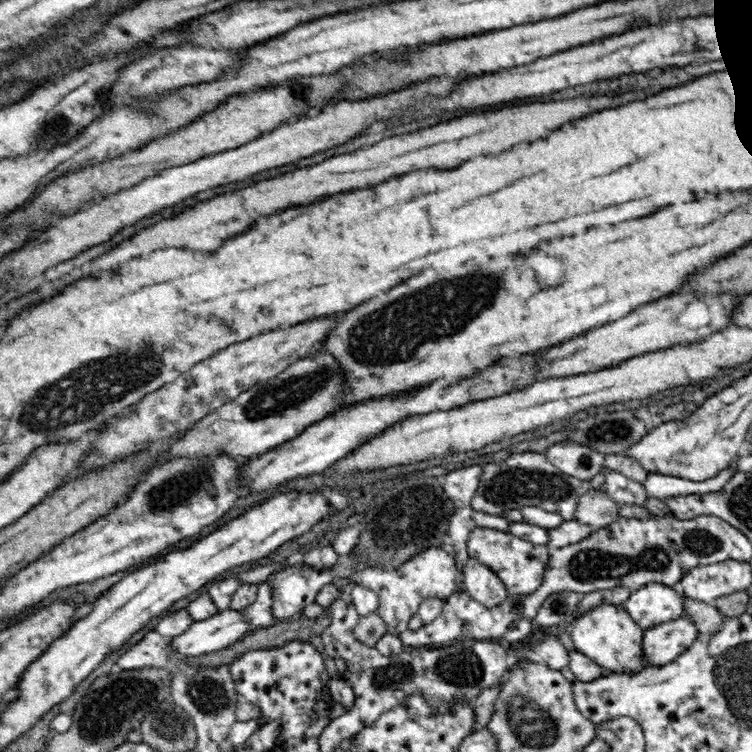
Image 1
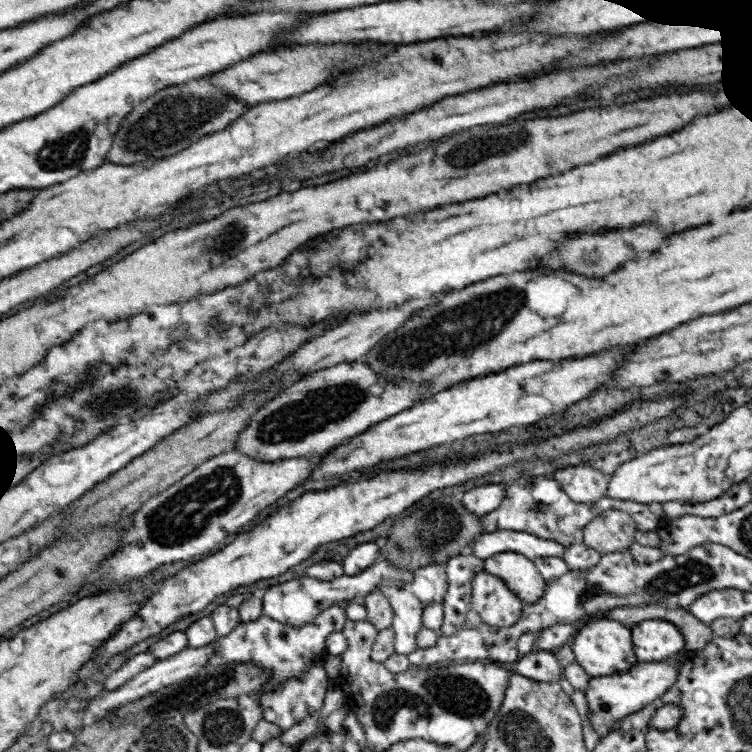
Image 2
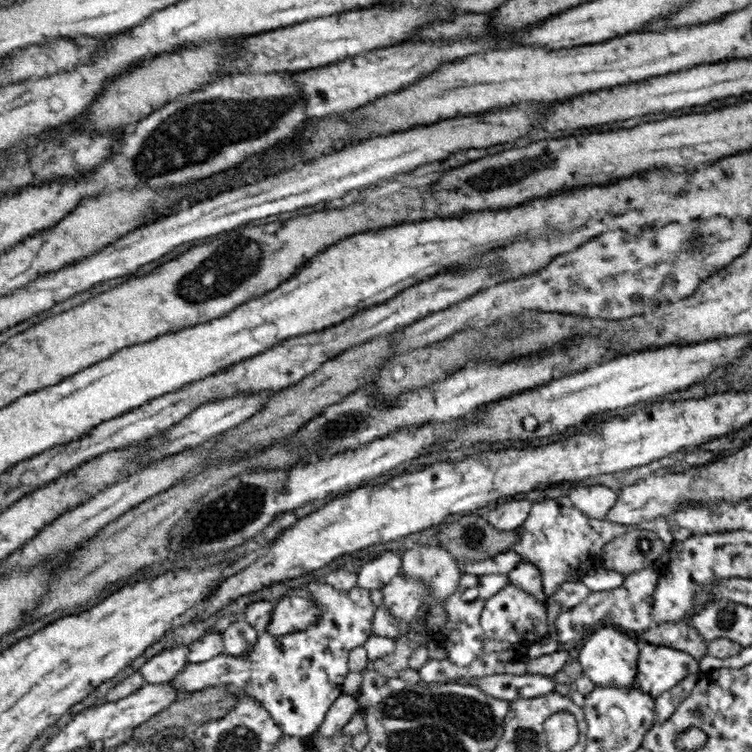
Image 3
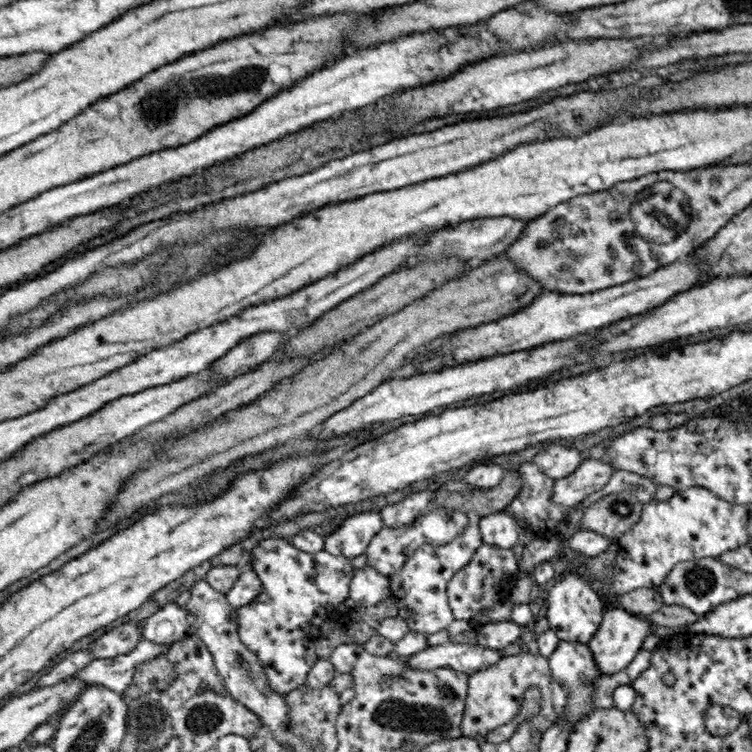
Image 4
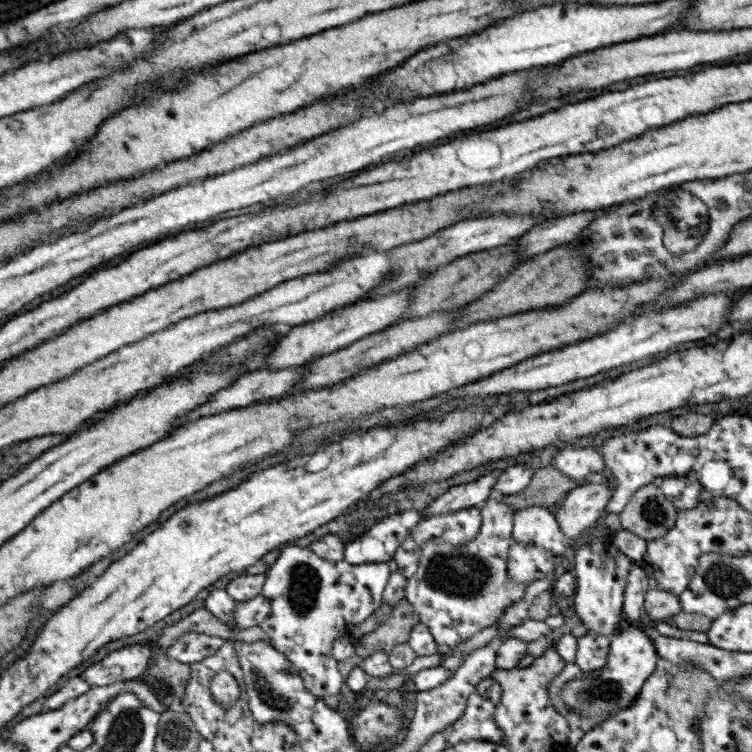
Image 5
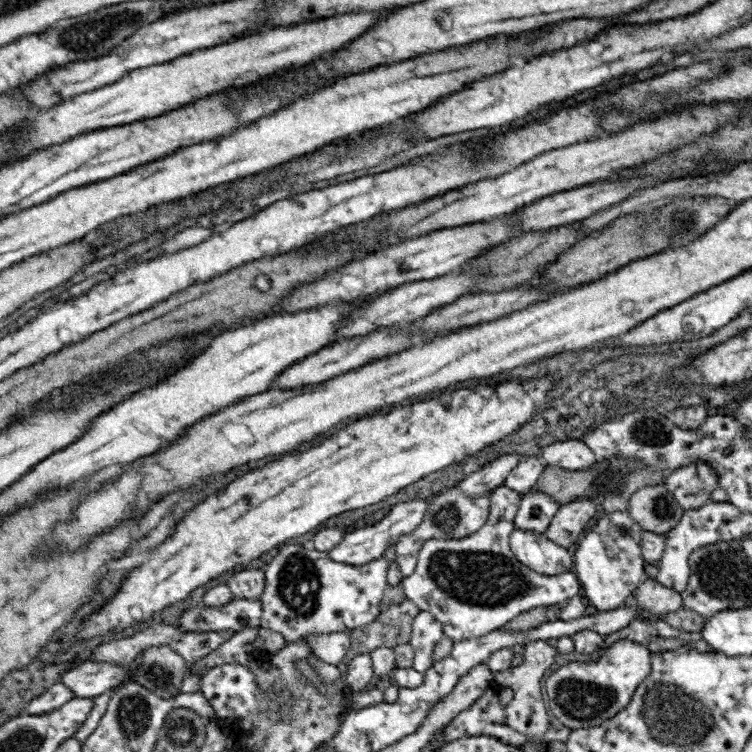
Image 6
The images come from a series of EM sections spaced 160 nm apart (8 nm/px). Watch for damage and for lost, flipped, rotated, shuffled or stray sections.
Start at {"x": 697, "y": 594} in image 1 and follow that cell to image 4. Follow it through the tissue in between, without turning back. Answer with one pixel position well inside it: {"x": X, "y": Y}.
{"x": 700, "y": 585}

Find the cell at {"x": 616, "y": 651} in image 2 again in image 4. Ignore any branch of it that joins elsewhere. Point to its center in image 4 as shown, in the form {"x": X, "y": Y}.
{"x": 574, "y": 613}

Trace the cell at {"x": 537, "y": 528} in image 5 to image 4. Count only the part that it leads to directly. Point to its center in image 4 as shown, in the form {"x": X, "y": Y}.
{"x": 500, "y": 530}

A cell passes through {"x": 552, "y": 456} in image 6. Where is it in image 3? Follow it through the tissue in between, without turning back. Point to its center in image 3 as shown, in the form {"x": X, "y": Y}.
{"x": 594, "y": 502}

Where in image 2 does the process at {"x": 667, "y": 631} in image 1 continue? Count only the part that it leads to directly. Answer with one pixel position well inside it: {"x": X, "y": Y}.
{"x": 610, "y": 699}

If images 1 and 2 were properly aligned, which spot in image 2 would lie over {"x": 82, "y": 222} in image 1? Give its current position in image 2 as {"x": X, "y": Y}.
{"x": 93, "y": 240}

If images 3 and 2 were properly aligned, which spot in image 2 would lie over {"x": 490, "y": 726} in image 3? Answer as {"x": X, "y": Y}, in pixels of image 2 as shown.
{"x": 481, "y": 706}

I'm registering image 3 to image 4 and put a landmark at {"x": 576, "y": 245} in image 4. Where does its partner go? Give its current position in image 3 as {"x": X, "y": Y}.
{"x": 612, "y": 277}

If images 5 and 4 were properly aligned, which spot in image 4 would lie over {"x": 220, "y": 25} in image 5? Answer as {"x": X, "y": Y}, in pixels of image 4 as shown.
{"x": 206, "y": 10}

